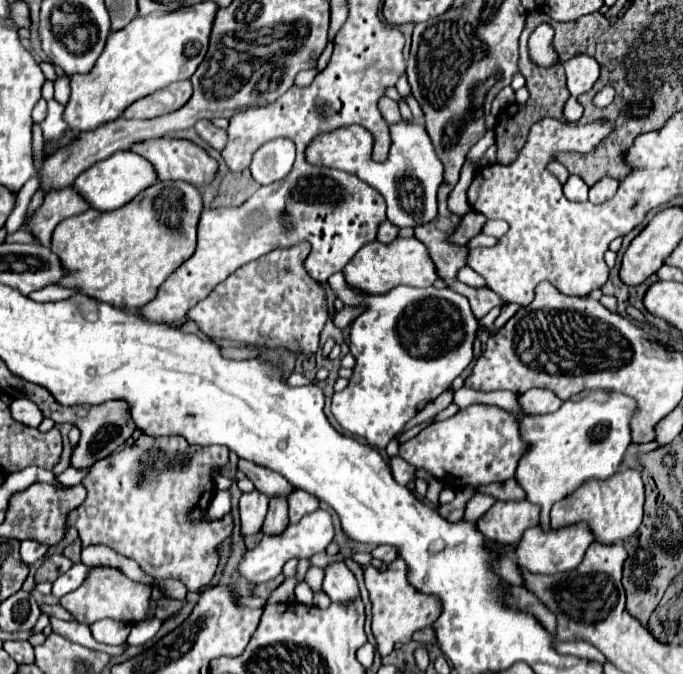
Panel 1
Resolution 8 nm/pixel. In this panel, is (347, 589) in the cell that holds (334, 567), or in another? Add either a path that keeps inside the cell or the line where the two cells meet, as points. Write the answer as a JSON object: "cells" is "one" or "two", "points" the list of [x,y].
{"cells":"one","points":[[342,578]]}

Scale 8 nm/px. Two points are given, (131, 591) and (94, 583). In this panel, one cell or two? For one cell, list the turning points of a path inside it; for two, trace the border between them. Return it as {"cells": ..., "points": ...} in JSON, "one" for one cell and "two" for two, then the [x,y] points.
{"cells":"one","points":[[112,592]]}

